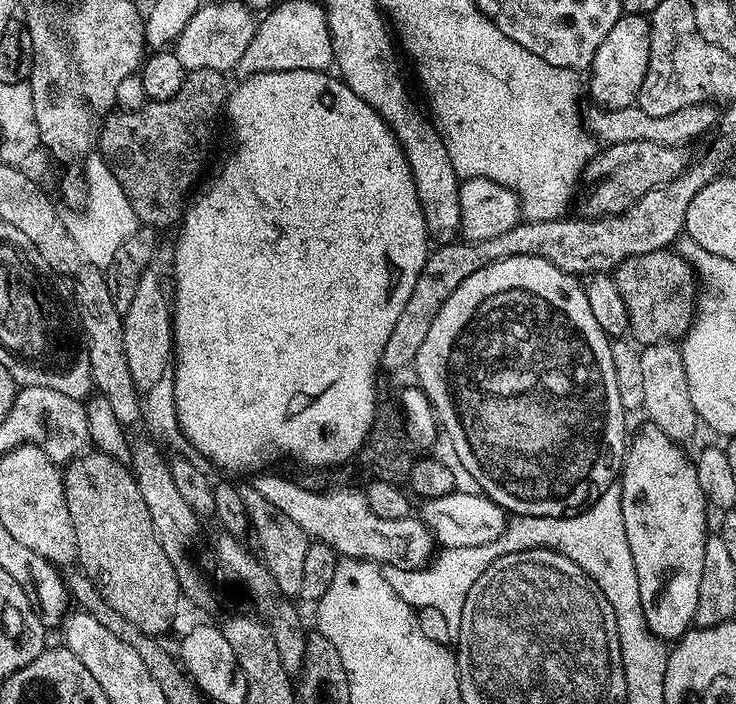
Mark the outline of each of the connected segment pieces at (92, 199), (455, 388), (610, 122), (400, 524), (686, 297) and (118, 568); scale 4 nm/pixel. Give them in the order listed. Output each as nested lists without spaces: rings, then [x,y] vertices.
[[[89,155],[83,164],[82,181],[86,189],[86,199],[82,204],[84,213],[74,217],[73,220],[69,219],[67,225],[74,242],[78,242],[82,254],[86,254],[86,258],[90,258],[94,266],[107,270],[114,262],[114,253],[122,247],[122,242],[126,242],[126,238],[134,234],[138,221],[134,209],[130,206],[130,198],[126,198],[122,186],[118,186],[118,178],[114,178],[103,156]]]
[[[502,258],[498,262],[490,262],[490,266],[482,266],[482,270],[474,270],[474,274],[470,274],[470,278],[466,278],[462,286],[458,286],[458,290],[454,290],[454,294],[450,294],[450,298],[446,298],[438,310],[430,331],[426,333],[426,342],[422,342],[422,350],[418,350],[416,355],[414,371],[420,379],[419,391],[427,396],[442,432],[454,442],[462,466],[470,470],[477,489],[504,509],[505,513],[516,516],[571,516],[573,512],[581,511],[594,503],[610,485],[617,483],[626,451],[626,410],[618,398],[612,340],[594,319],[590,302],[586,302],[583,283],[569,272],[558,270],[558,266],[546,262],[546,258]]]
[[[711,103],[686,106],[686,110],[674,110],[674,114],[666,114],[662,118],[654,118],[638,107],[610,110],[599,106],[589,107],[586,112],[586,127],[597,141],[605,145],[618,142],[658,142],[662,146],[684,146],[687,140],[700,136],[708,127],[715,125],[718,112]]]
[[[260,476],[254,486],[270,506],[278,506],[290,522],[294,522],[313,541],[328,544],[336,551],[337,557],[349,560],[371,560],[377,566],[422,568],[433,559],[434,537],[419,519],[378,518],[370,510],[368,497],[363,491],[351,492],[340,488],[337,492],[311,492],[299,488],[284,476]]]
[[[667,247],[626,258],[614,269],[614,275],[618,294],[622,294],[622,302],[626,302],[628,332],[637,345],[676,342],[688,332],[696,315],[698,281],[679,251]]]
[[[85,450],[68,461],[62,475],[66,510],[70,510],[70,522],[74,522],[74,542],[79,567],[95,580],[96,587],[104,595],[106,602],[110,602],[110,606],[114,606],[114,610],[118,610],[118,614],[122,614],[126,622],[130,622],[147,636],[163,637],[163,632],[174,625],[175,611],[182,593],[174,566],[154,534],[150,510],[142,498],[142,490],[138,490],[131,467],[123,459],[108,456],[105,452]]]

